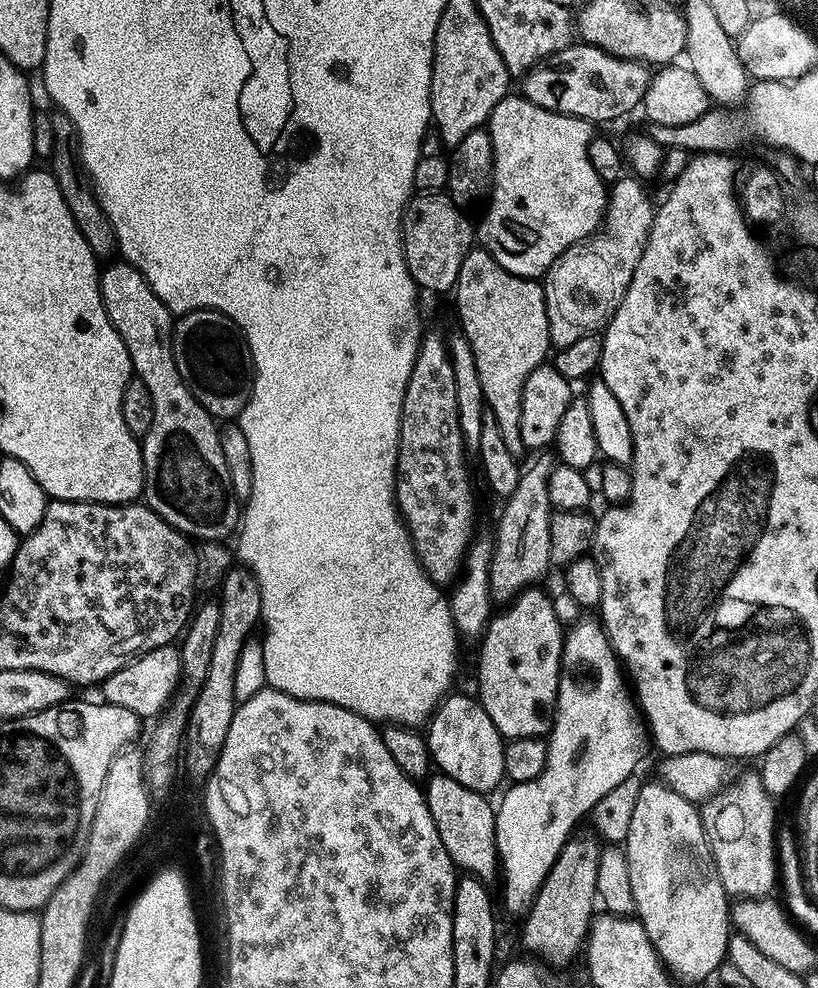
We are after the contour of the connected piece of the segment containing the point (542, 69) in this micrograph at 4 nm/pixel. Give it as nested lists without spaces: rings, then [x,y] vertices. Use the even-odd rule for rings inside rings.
[[[573,43],[535,64],[519,81],[519,91],[534,106],[583,120],[616,120],[641,105],[651,71],[633,60],[618,59],[592,44]]]

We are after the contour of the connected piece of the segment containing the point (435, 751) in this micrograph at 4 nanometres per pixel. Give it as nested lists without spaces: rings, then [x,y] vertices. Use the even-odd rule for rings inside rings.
[[[449,694],[437,704],[435,712],[432,713],[426,724],[426,729],[428,728],[428,732],[426,731],[428,752],[432,756],[433,765],[443,775],[454,778],[454,782],[462,782],[462,786],[466,786],[470,790],[488,794],[491,793],[491,788],[499,786],[500,780],[505,779],[504,746],[506,740],[494,726],[494,722],[490,722],[490,714],[486,714],[486,710],[480,705],[479,699],[469,696]]]

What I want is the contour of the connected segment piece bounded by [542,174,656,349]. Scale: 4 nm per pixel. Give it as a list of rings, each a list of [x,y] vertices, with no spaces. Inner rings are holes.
[[[625,174],[611,185],[600,227],[591,236],[567,248],[542,277],[548,339],[557,349],[578,342],[578,338],[597,335],[607,328],[630,286],[630,278],[634,278],[638,258],[642,258],[652,219],[656,216],[654,200],[652,204],[640,180],[643,179]]]

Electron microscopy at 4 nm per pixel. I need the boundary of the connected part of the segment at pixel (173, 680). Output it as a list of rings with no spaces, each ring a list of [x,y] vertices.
[[[175,643],[163,644],[149,652],[133,656],[99,685],[103,703],[122,706],[141,718],[155,718],[168,707],[181,683],[180,649]]]

